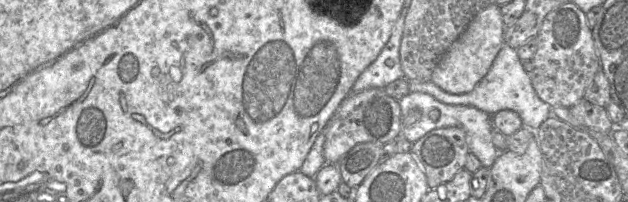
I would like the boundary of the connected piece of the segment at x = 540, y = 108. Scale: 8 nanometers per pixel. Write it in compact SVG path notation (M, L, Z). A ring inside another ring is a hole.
M506 43L502 45L487 74L471 92L451 94L439 88L431 80L427 82L409 81L409 91L429 94L438 101L449 105L473 106L490 116L501 110L513 110L520 116L523 126L532 131L536 131L548 117L553 116L551 106L542 101L536 94L529 74L524 70L516 49Z

